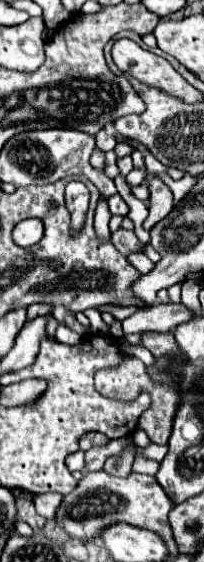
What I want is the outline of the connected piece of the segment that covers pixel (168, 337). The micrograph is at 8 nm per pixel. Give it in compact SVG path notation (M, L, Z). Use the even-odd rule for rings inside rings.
M148 332L144 336L144 346L154 354L154 358L166 356L166 354L174 352L174 334L172 332L166 332L166 334Z

